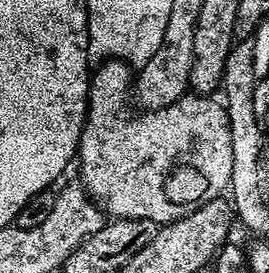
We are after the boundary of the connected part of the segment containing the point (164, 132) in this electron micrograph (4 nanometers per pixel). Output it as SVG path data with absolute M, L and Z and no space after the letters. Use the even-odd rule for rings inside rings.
M107 59L101 64L102 68L93 72L90 80L90 101L86 104L86 124L82 130L82 136L78 142L77 162L82 162L81 186L85 187L90 198L99 201L100 206L107 216L120 219L150 219L156 225L171 223L180 217L190 214L195 207L201 203L207 203L219 198L223 194L222 190L230 187L230 178L233 173L233 137L230 132L230 118L226 115L226 108L221 102L217 103L217 98L199 95L197 93L187 93L172 105L162 107L158 111L143 110L142 115L134 115L130 119L130 111L126 108L126 95L132 91L132 67L131 64L120 59Z

